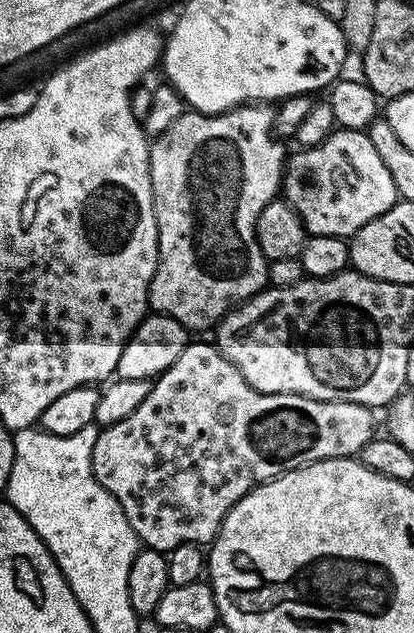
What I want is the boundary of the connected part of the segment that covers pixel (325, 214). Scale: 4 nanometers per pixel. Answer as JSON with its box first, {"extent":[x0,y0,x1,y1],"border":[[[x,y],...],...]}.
{"extent":[281,129,397,237],"border":[[[337,129],[325,141],[321,141],[321,145],[316,147],[305,147],[296,150],[296,155],[286,160],[283,168],[283,185],[281,188],[282,198],[287,200],[293,210],[299,214],[304,227],[307,228],[311,235],[338,235],[340,237],[354,236],[369,221],[373,221],[377,217],[381,217],[387,210],[394,207],[397,202],[395,186],[393,185],[393,177],[389,177],[389,169],[385,169],[385,165],[381,162],[381,156],[377,154],[377,149],[373,149],[373,141],[367,131],[344,131]]]}

